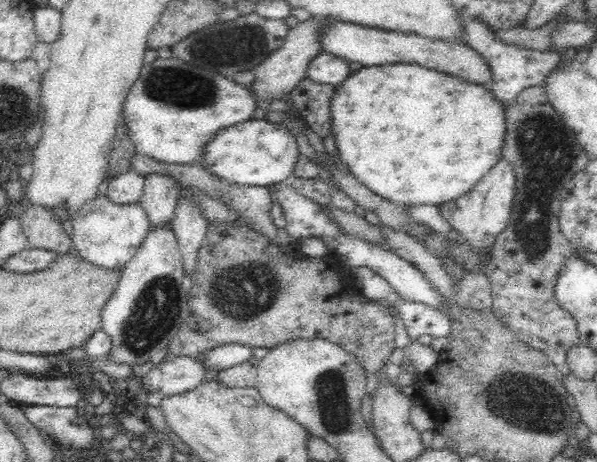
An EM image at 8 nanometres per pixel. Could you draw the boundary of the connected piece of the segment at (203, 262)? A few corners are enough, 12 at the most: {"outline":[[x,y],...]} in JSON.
{"outline":[[209,225],[163,360],[323,339],[372,377],[393,317],[333,257]]}

